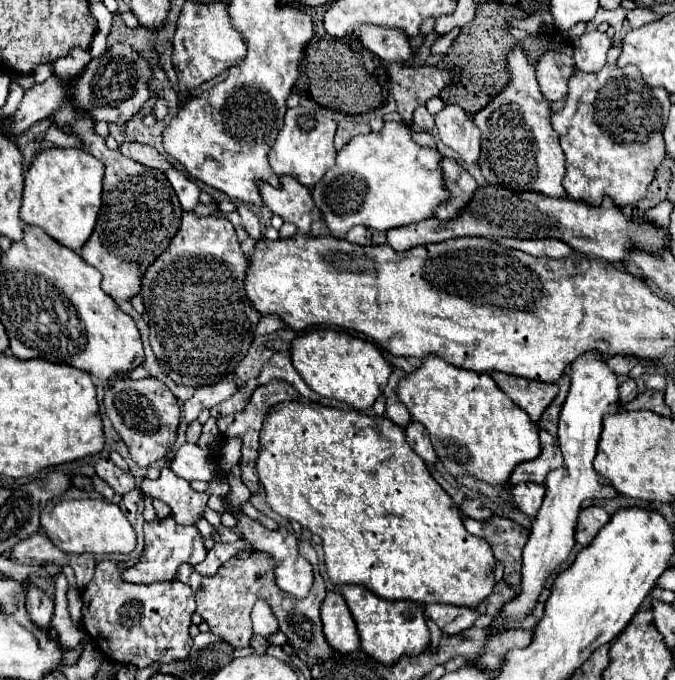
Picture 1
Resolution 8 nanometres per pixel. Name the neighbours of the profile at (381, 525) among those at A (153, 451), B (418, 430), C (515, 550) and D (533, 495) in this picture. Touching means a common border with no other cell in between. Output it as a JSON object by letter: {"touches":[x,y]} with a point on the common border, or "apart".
{"A":"apart","B":{"touches":[413,449]},"C":{"touches":[479,537]},"D":"apart"}

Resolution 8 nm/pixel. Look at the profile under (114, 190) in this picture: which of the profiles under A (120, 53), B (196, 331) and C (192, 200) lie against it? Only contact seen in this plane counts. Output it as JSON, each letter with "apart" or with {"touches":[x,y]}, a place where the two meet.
{"A":{"touches":[74,111]},"B":{"touches":[162,254]},"C":{"touches":[174,191]}}

